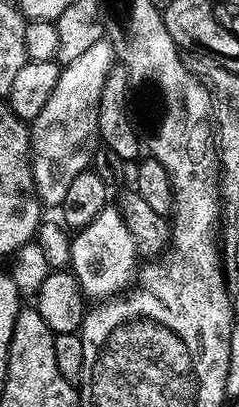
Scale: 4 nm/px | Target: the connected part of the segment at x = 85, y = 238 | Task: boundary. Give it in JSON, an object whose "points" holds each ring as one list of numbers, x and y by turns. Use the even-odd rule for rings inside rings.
{"points":[[106,206,91,224,74,232,71,238,71,271,79,279,82,289,92,296,94,293,97,299,105,299,111,293,109,285,130,284,139,265,139,254,135,239,130,235,118,208]]}

